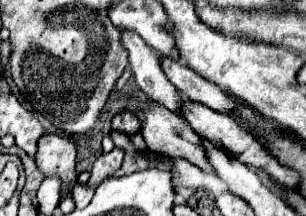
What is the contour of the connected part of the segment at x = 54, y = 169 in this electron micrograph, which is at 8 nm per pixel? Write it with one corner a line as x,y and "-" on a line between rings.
44,133
38,141
34,163
44,177
58,177
62,181
60,197
64,197
68,185
76,181
76,145
66,137

